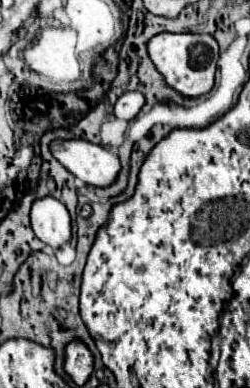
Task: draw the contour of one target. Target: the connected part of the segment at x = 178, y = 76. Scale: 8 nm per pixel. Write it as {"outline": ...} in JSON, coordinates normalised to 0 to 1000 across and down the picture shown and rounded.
{"outline":[[[632,85],[592,106],[592,142],[664,214],[752,250],[832,240],[856,219],[872,168],[872,111],[824,85]]]}

